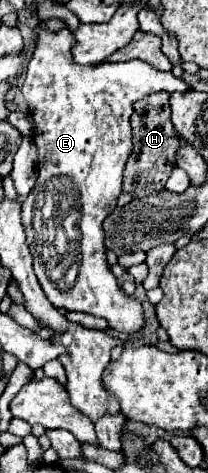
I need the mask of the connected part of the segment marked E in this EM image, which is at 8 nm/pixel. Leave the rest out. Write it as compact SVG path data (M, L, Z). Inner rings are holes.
M42 27L22 85L26 107L36 123L34 143L38 147L38 179L22 203L26 243L34 257L38 281L54 307L104 317L112 329L134 333L144 325L142 305L136 297L126 297L124 291L120 291L116 277L110 271L102 223L114 211L122 193L122 171L132 151L130 117L134 113L134 103L154 91L184 93L190 87L184 79L136 59L124 63L104 61L100 65L78 65L72 59L74 43L76 39L68 27L58 31ZM56 197L72 197L80 203L80 239L72 241L72 247L58 255L58 259L80 261L64 265L64 275L50 275L50 261L44 261L56 259L54 249L48 247L44 229L44 221L58 201ZM72 269L78 273L72 275Z

